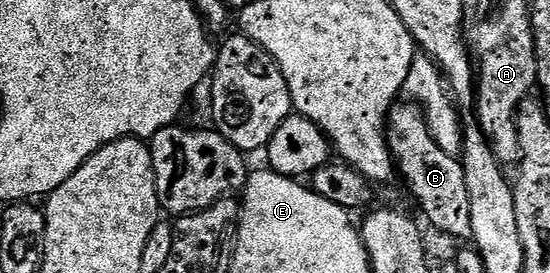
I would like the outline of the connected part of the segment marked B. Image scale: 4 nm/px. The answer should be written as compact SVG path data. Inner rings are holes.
M393 105L386 115L388 151L392 154L395 169L404 176L427 220L436 229L456 238L471 239L473 225L463 161L455 154L448 154L434 141L419 105L400 105Z

